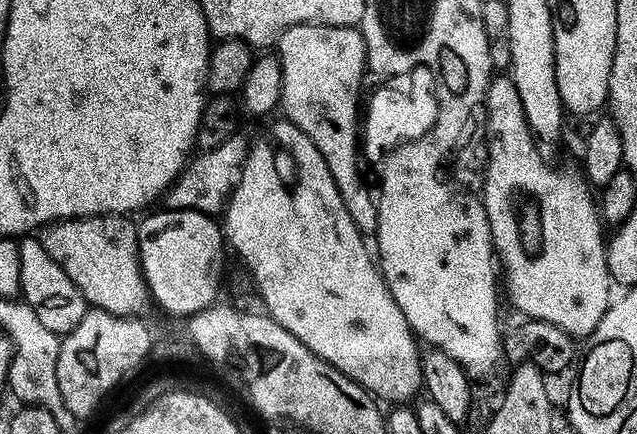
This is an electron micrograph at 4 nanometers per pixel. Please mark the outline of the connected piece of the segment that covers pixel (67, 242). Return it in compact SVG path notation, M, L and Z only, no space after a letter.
M123 214L109 216L76 216L74 220L57 220L46 225L41 239L45 250L49 250L49 258L73 278L77 290L87 300L88 305L112 312L114 316L139 318L149 303L148 286L143 277L142 266L139 261L138 234L136 225L130 224L128 217Z

